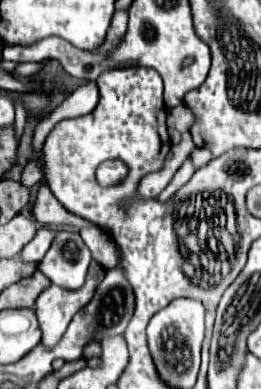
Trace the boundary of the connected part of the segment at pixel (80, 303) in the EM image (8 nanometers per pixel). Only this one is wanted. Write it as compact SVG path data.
M92 260L82 289L68 291L58 285L50 285L40 293L40 297L36 299L34 311L40 323L44 347L50 349L62 339L68 323L92 299L104 276L105 270L102 270L98 262Z

